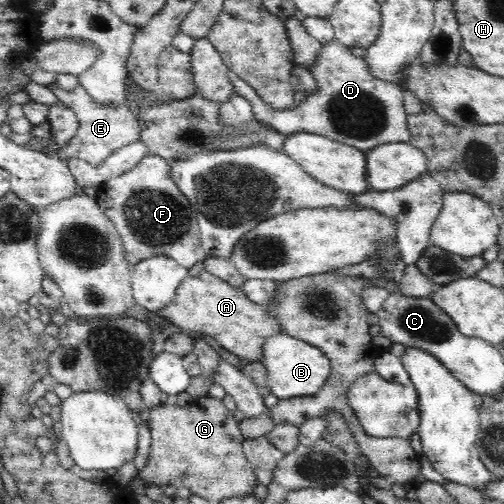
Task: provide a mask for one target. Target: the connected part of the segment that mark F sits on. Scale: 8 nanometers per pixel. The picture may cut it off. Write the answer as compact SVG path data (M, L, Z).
M148 155L137 165L133 170L103 182L97 189L97 197L95 198L100 210L116 227L116 232L122 240L128 264L136 266L147 258L164 256L173 258L178 264L189 269L197 262L204 261L207 256L201 245L199 215L192 208L192 203L188 197L173 181L172 167L170 167L169 161L158 155Z

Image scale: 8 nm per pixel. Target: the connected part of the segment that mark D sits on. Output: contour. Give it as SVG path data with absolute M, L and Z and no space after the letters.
M336 39L322 44L309 71L316 79L316 92L306 95L306 100L296 108L285 111L270 110L256 90L235 72L228 70L228 79L234 92L251 102L255 119L278 132L319 134L366 152L381 144L409 142L411 130L404 106L404 90L372 77L364 58L352 55L349 47Z

